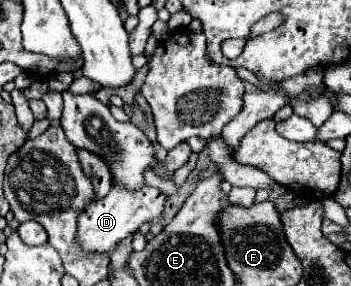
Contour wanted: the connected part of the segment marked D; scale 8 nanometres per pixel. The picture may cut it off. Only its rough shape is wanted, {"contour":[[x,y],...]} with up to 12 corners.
{"contour":[[113,183],[77,217],[79,245],[115,249],[165,209],[163,191]]}

